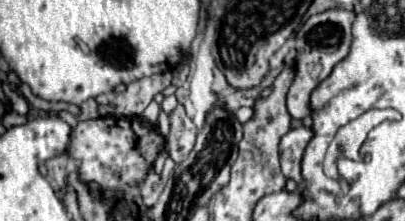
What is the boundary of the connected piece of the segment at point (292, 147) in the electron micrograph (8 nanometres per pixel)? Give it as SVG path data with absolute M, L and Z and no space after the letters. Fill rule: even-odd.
M307 127L291 129L287 135L281 137L281 171L287 179L293 179L297 185L303 183L301 159L311 137L313 133Z

